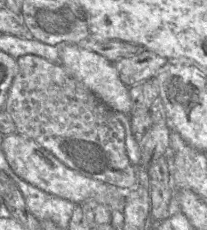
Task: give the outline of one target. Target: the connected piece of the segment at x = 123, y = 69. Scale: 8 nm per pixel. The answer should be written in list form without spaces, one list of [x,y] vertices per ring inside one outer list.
[[[140,49],[137,54],[119,59],[114,65],[121,81],[131,87],[153,79],[168,62],[168,59],[150,50]]]

